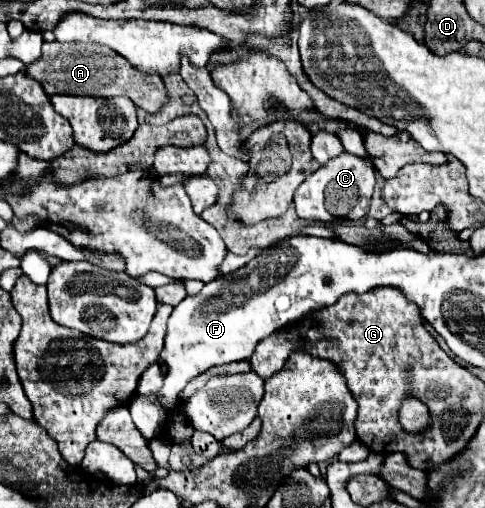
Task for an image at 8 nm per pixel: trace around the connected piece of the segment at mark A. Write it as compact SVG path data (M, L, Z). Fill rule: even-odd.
M43 43L39 63L25 67L25 75L35 79L43 91L51 95L89 95L89 97L115 97L127 95L137 107L157 111L167 101L167 91L157 73L143 73L135 69L119 53L103 45L75 45L75 43Z

